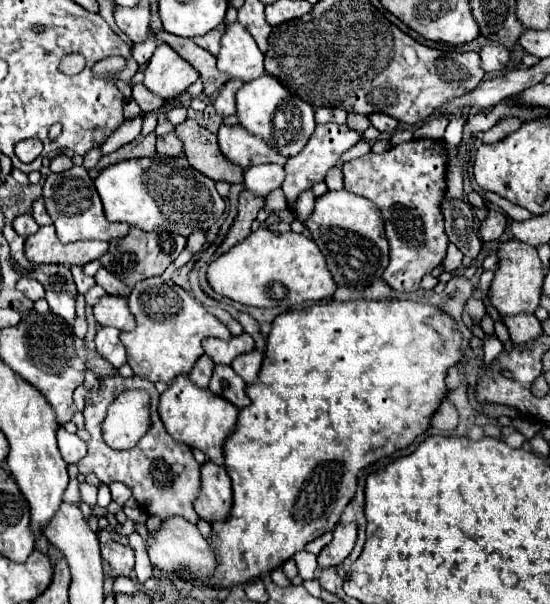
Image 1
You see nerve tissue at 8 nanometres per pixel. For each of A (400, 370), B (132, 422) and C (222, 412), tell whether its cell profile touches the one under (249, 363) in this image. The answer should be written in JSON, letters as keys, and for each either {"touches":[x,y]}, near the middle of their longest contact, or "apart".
{"A":{"touches":[258,372]},"B":"apart","C":"apart"}

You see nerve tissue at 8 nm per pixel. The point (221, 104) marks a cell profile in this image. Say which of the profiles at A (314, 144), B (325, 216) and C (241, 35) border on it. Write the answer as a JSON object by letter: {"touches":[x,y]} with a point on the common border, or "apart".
{"A":"apart","B":"apart","C":{"touches":[236,79]}}

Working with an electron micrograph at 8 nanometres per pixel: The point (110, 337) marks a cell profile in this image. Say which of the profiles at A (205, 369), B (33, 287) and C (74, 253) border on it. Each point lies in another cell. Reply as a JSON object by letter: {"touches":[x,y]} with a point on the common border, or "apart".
{"A":"apart","B":"apart","C":"apart"}

